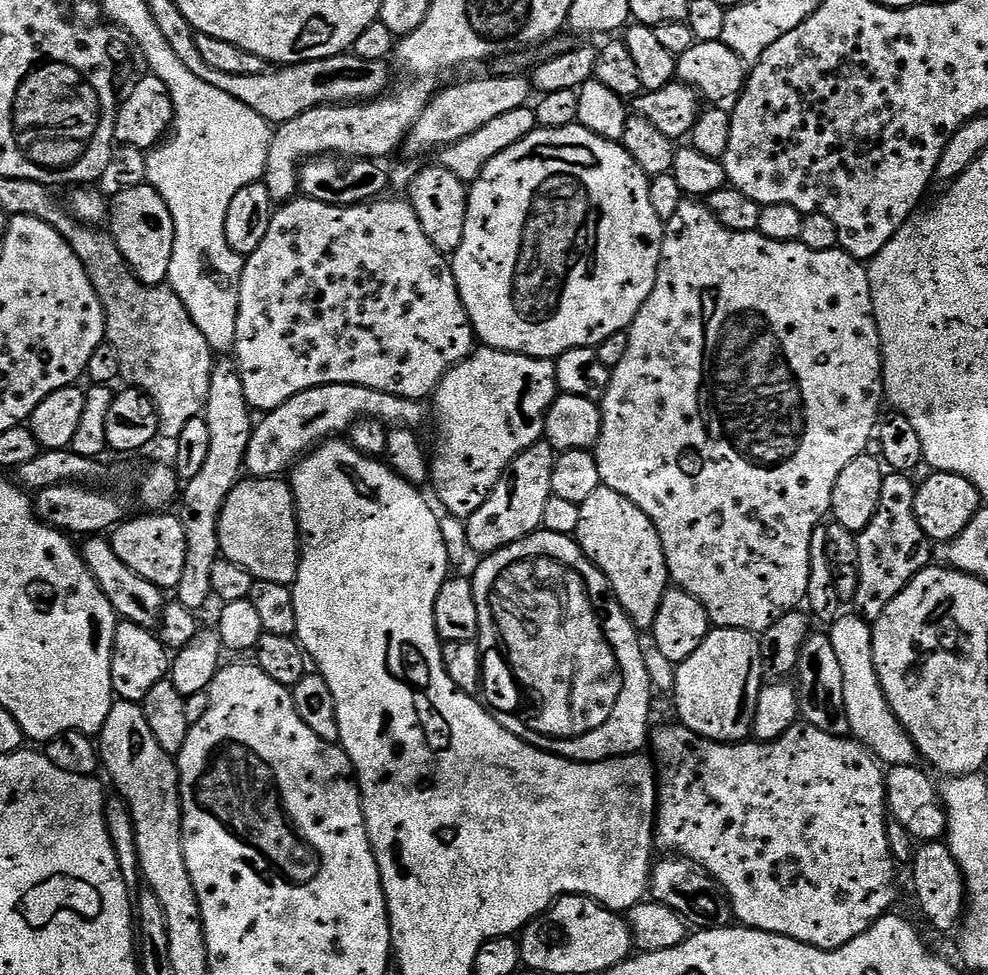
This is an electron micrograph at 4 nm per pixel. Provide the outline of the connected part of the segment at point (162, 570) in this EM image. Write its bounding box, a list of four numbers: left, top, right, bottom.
[110,514,186,590]

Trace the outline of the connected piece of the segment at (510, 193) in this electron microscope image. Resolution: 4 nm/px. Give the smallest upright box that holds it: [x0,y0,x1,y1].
[450,122,665,361]

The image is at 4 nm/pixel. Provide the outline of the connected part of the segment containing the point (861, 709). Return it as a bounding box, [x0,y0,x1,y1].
[830,614,918,765]

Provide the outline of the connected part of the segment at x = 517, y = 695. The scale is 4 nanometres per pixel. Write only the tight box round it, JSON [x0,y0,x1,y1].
[470,532,654,762]

